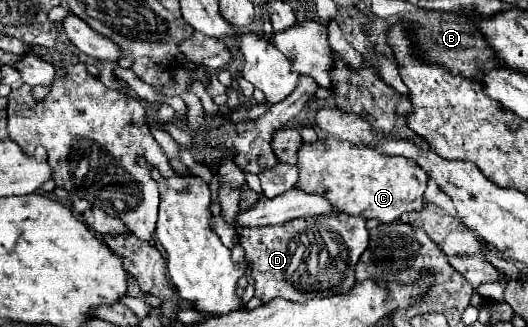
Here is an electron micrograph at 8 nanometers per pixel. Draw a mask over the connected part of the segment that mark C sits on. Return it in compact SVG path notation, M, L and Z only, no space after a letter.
M320 138L314 144L302 144L302 150L298 152L298 170L300 170L298 188L302 192L320 194L336 210L346 212L350 216L362 216L366 220L378 220L380 224L396 222L402 214L408 212L420 212L426 182L428 182L426 174L422 174L422 170L418 170L414 162L406 158L386 158L376 150L362 150L362 146L342 142L340 138Z

